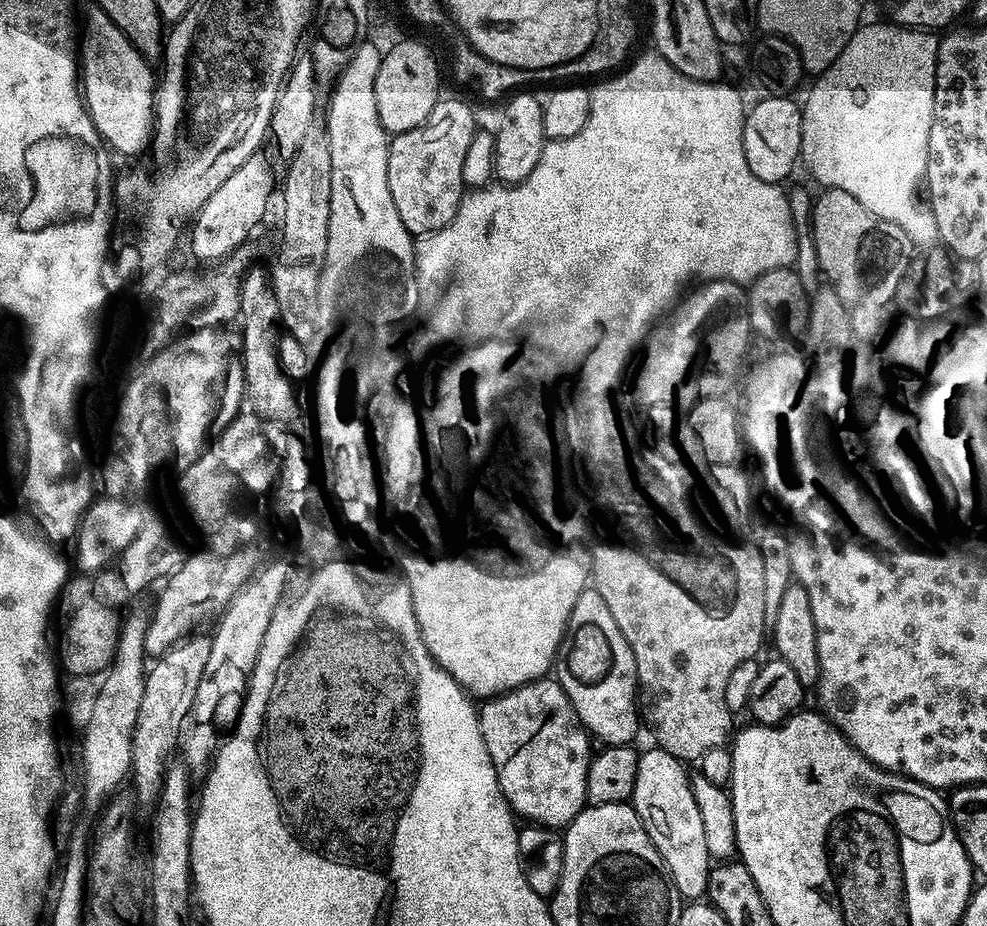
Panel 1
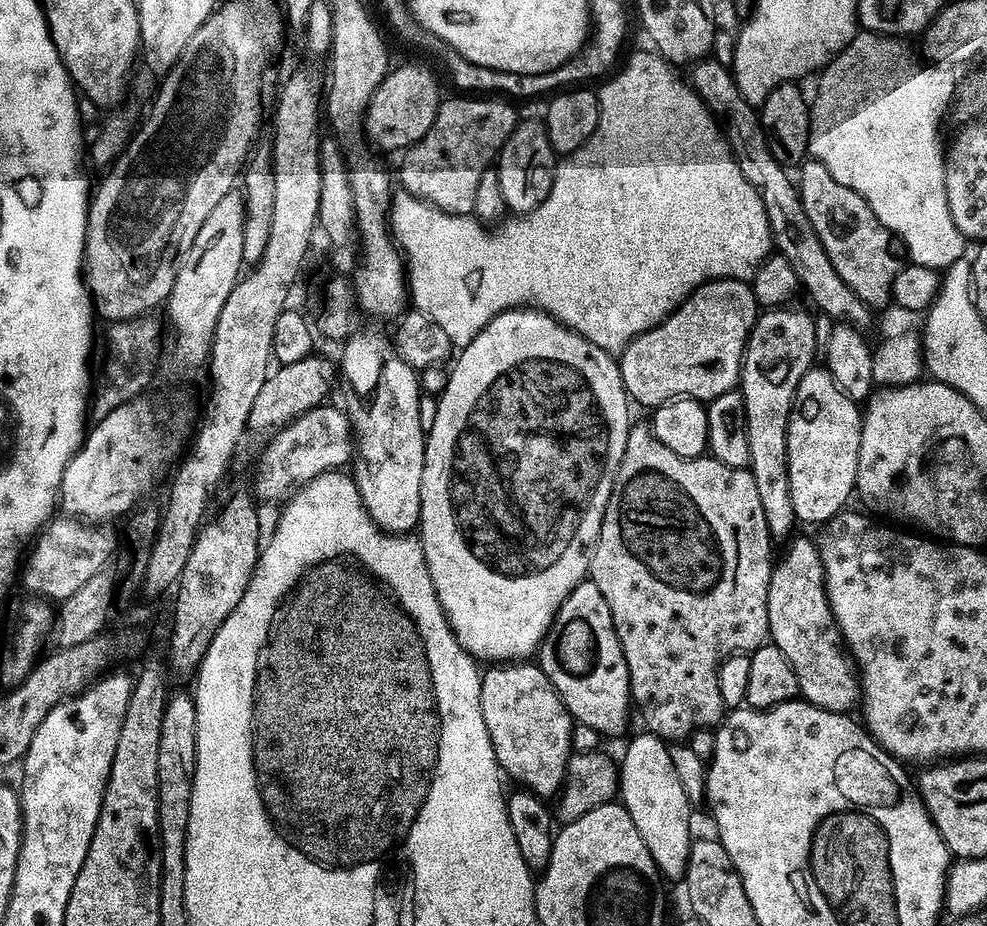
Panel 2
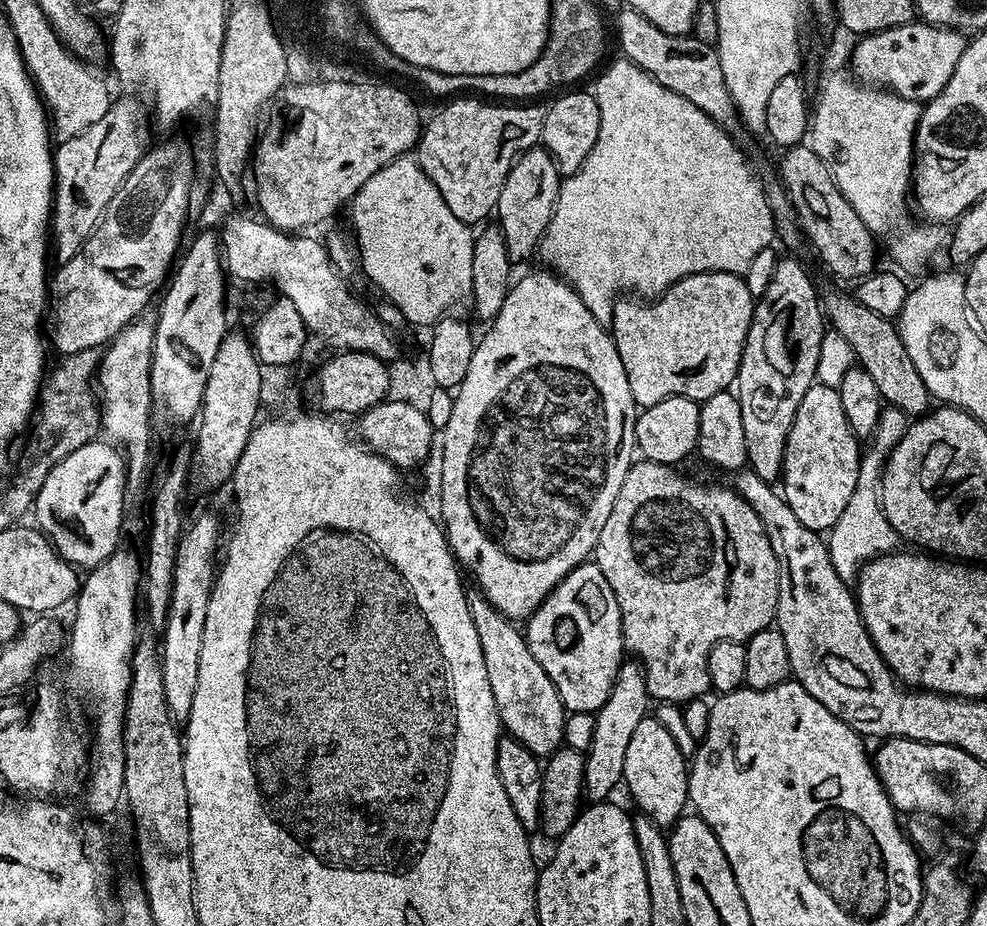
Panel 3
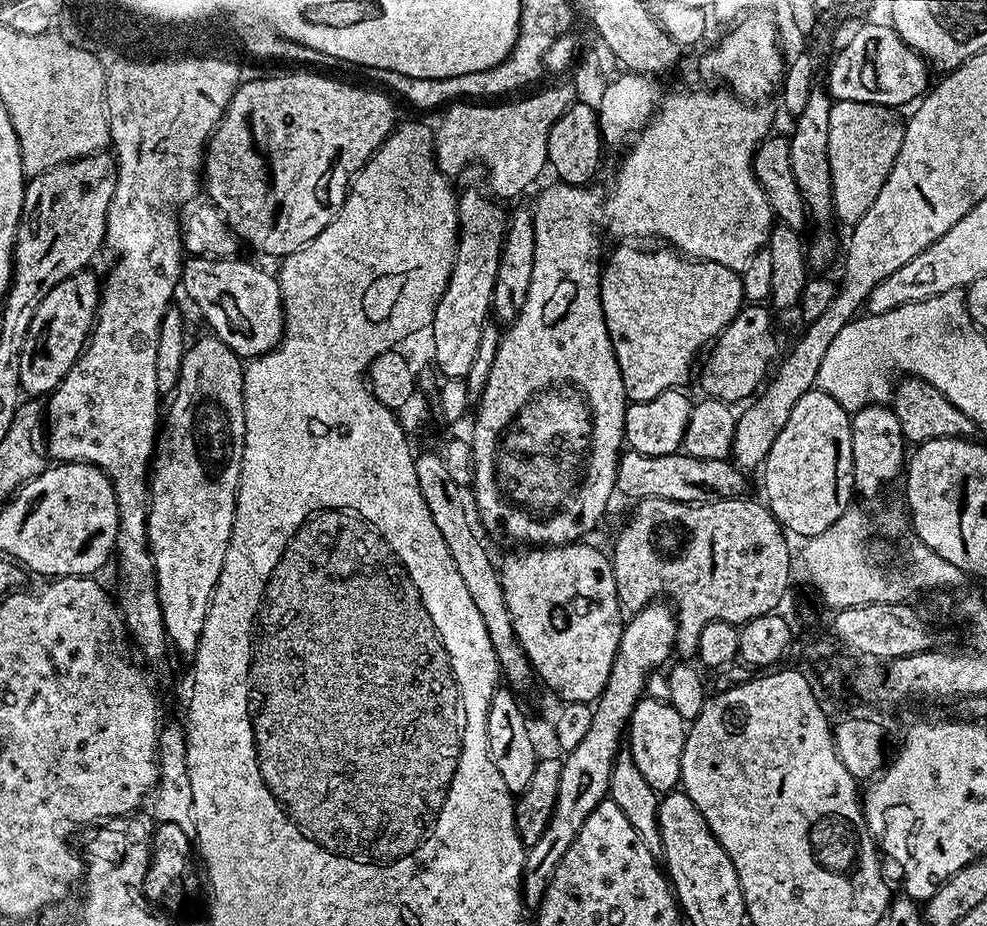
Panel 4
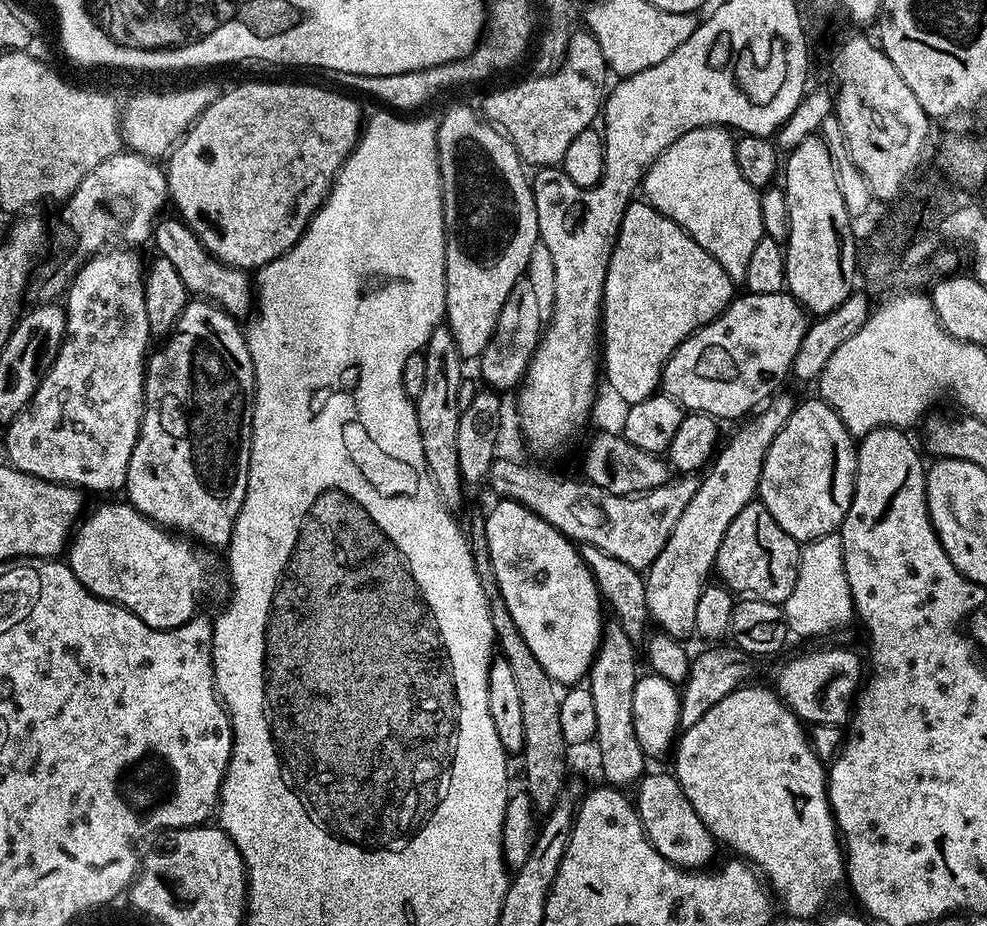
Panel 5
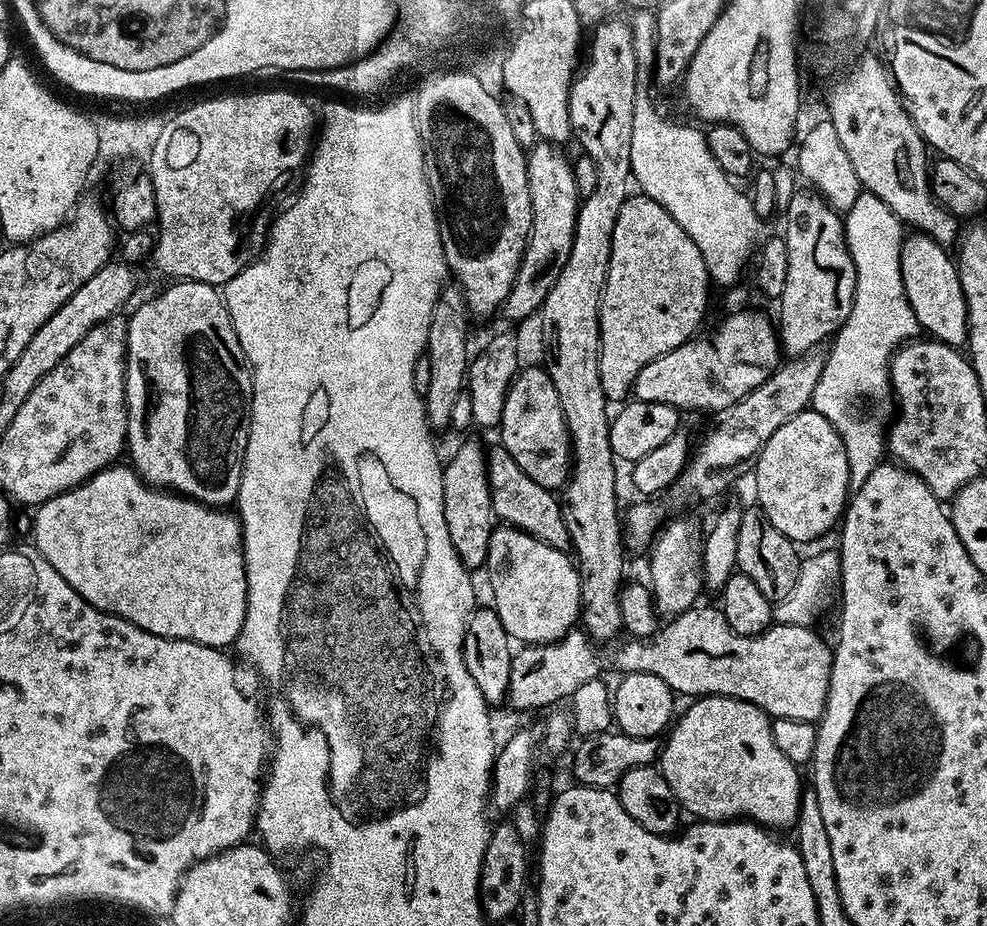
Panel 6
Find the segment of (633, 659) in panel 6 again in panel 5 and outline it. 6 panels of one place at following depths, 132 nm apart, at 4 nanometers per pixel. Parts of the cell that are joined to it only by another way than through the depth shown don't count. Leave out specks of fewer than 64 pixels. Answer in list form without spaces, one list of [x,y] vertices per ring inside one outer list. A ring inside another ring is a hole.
[[[816,648],[801,656],[792,656],[780,668],[774,691],[784,705],[809,725],[843,725],[849,719],[854,697],[862,684],[860,660],[848,648]]]

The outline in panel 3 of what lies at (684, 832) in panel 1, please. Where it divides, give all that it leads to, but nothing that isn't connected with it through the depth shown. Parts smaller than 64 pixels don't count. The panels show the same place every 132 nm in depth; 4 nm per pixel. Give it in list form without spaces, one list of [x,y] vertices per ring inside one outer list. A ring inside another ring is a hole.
[[[652,714],[645,716],[630,737],[630,747],[626,749],[623,787],[628,787],[632,800],[639,811],[649,816],[659,828],[668,830],[685,815],[688,798],[689,765],[674,738]]]

